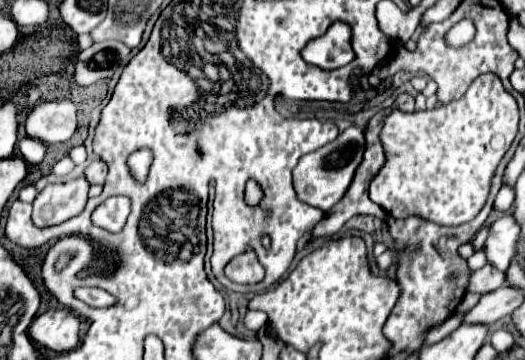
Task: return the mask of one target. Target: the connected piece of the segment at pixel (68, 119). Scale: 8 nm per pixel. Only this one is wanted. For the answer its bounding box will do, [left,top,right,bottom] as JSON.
[25,98,75,146]

